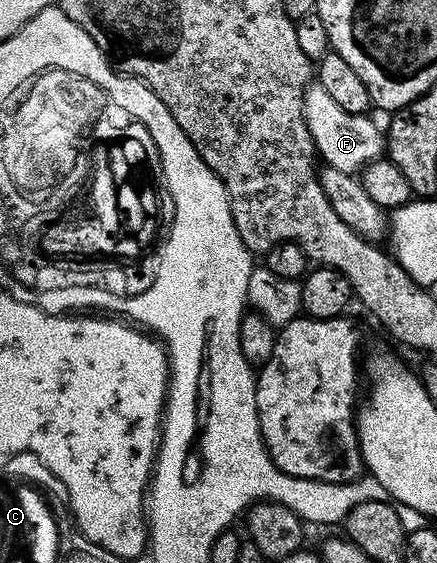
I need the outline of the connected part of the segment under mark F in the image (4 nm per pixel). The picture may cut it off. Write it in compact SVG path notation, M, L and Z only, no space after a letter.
M310 81L305 90L303 102L307 128L311 132L311 140L315 144L320 161L331 168L339 168L339 172L356 175L364 170L366 164L382 157L387 146L387 138L372 122L369 114L352 114L345 111L333 97L323 89L323 84Z

